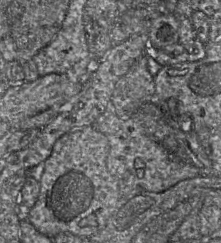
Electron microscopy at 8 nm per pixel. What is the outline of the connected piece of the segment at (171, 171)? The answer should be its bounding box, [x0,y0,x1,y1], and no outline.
[95,112,200,196]

